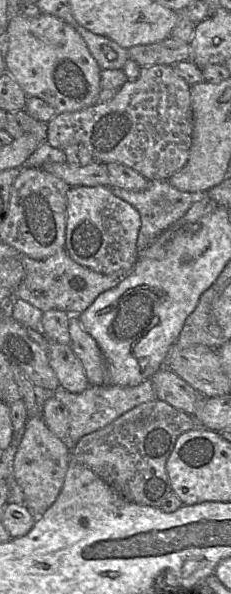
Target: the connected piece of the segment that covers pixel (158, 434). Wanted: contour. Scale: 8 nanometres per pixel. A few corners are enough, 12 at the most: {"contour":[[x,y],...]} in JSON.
{"contour":[[157,399],[83,436],[72,457],[161,508],[194,417]]}

